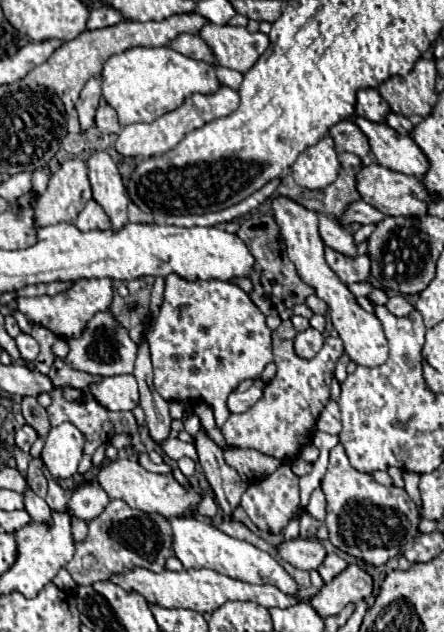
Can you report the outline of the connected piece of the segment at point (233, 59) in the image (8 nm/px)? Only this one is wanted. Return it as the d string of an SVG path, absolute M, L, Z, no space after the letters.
M208 23L200 31L200 37L214 51L214 57L216 57L218 65L228 67L228 69L234 69L234 71L240 71L240 73L246 73L258 61L258 57L268 49L268 45L270 45L268 35L264 35L264 33L248 33L246 27L230 27L230 25L218 27L214 23Z

